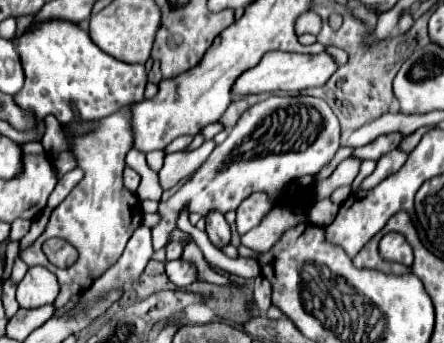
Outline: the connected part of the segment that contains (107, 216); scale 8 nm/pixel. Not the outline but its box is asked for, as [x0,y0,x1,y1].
[20,105,142,309]

